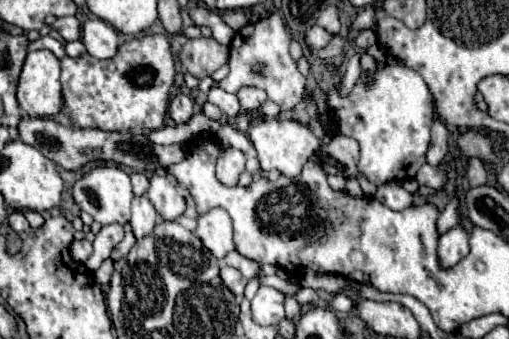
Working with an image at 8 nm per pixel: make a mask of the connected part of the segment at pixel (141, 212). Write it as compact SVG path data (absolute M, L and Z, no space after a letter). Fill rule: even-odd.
M134 196L130 224L132 224L136 238L152 234L152 228L156 226L156 216L158 216L158 212L154 210L148 196Z

